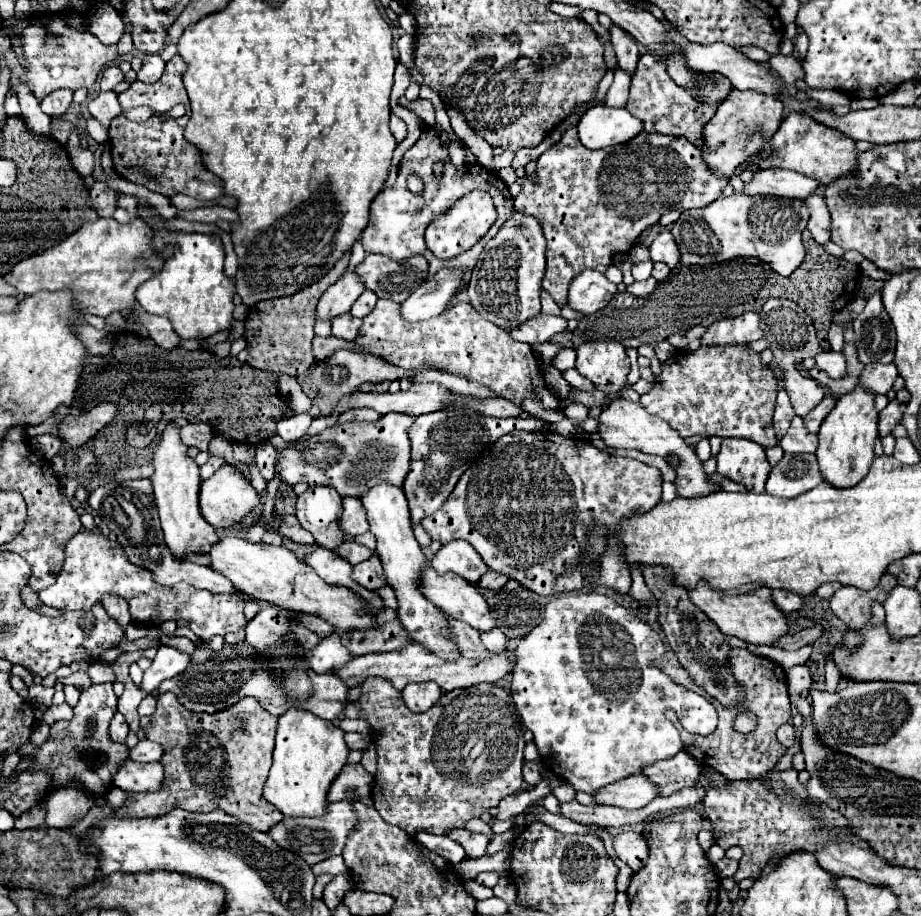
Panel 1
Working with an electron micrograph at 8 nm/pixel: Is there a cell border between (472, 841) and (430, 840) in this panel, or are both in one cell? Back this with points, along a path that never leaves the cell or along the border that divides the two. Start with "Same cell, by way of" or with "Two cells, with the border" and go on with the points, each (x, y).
Two cells, with the border (444, 835), (446, 838), (449, 838), (450, 840), (457, 842), (460, 846), (463, 846), (467, 857)

